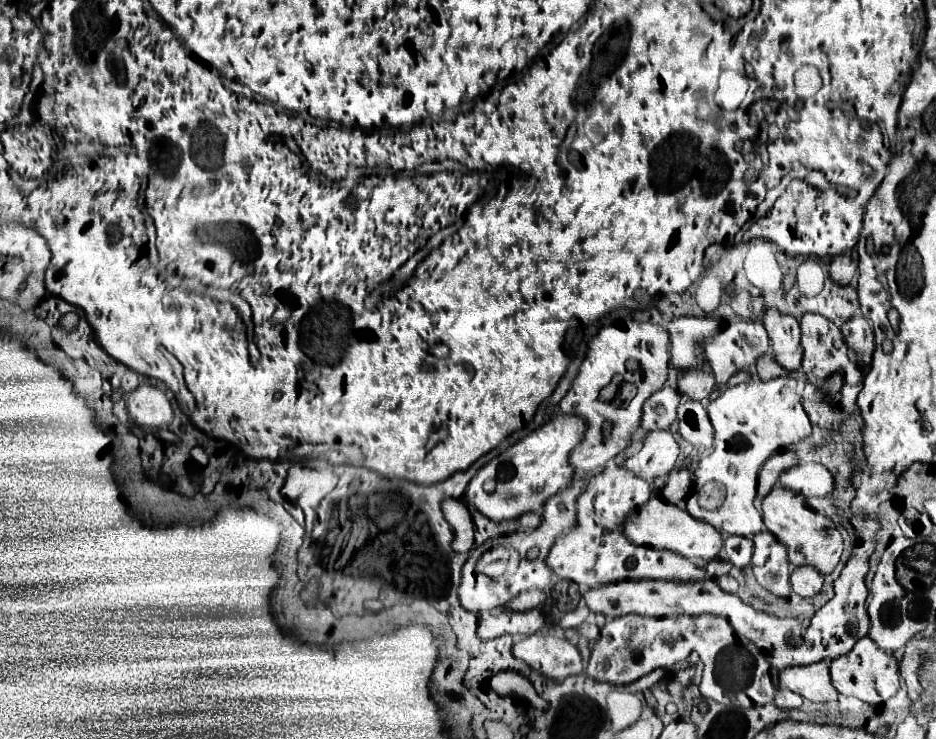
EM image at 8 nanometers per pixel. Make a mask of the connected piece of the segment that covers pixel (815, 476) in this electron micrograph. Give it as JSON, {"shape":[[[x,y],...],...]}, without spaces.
{"shape":[[[797,464],[781,476],[781,484],[803,496],[829,498],[835,492],[835,478],[823,464]]]}

